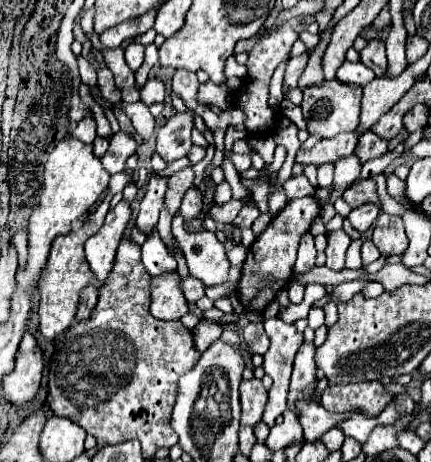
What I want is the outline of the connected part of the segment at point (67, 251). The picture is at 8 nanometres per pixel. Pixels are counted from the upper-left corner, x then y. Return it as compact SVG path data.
M124 171L111 175L108 192L104 201L98 205L98 209L86 219L86 223L78 229L78 231L70 231L68 235L60 235L54 239L46 267L40 273L40 281L38 281L38 293L40 293L40 303L38 303L38 315L40 315L40 333L46 339L54 339L56 335L64 333L74 317L76 317L76 307L78 307L78 299L80 299L80 291L84 287L90 285L90 281L94 279L94 273L90 269L90 265L86 263L84 257L84 241L88 237L92 237L92 233L96 233L96 229L100 229L100 225L104 223L104 217L108 213L108 201L111 201L114 194L122 192L128 183L136 181L130 178Z

